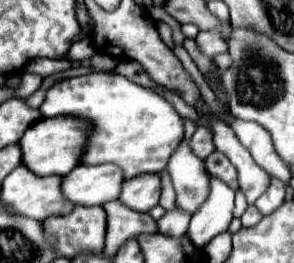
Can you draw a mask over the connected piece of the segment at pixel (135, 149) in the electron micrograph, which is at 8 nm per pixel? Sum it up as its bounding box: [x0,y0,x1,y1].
[39,72,185,178]

